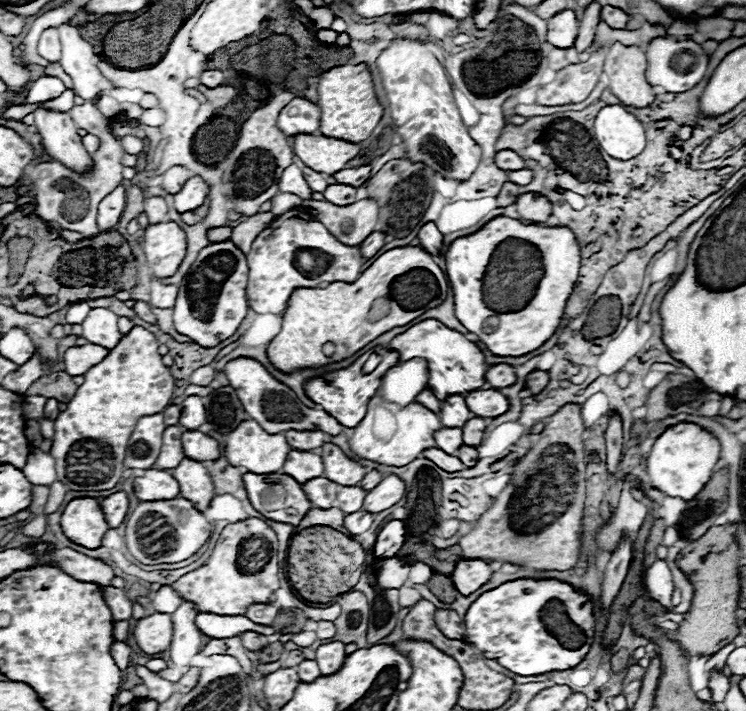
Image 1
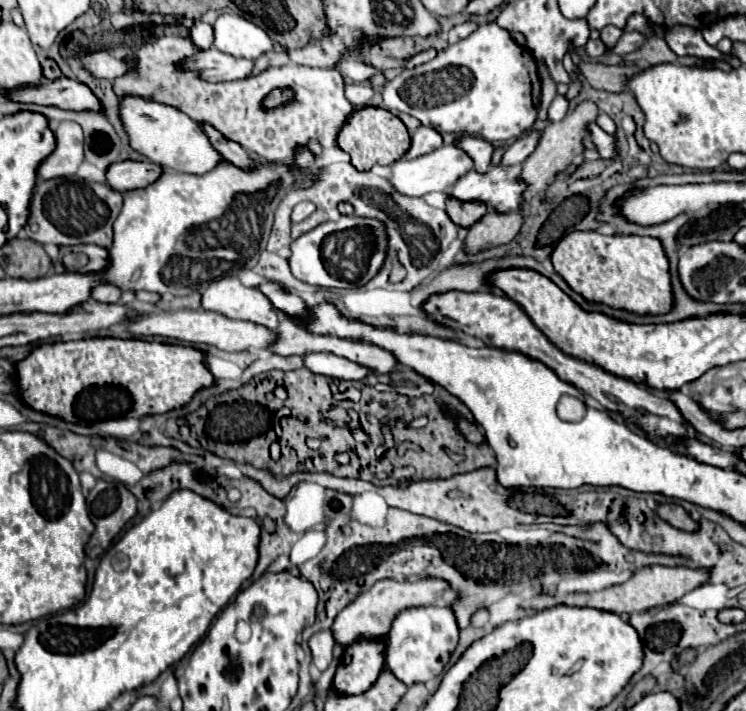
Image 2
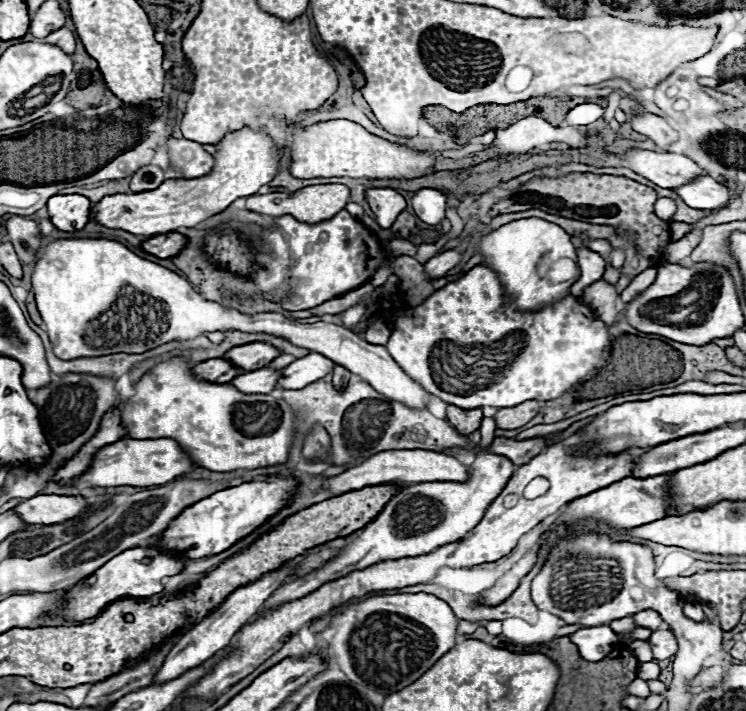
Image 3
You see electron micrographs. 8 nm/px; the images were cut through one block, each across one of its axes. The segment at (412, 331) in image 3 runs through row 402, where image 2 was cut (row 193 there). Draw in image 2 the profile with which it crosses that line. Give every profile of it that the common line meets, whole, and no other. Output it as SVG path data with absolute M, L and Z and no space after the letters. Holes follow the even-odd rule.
M496 166L490 168L490 172L486 174L470 170L454 184L452 190L448 190L448 196L456 196L462 202L482 200L498 212L510 212L516 210L522 202L524 186L526 184L520 182L516 176L508 176L508 168Z

